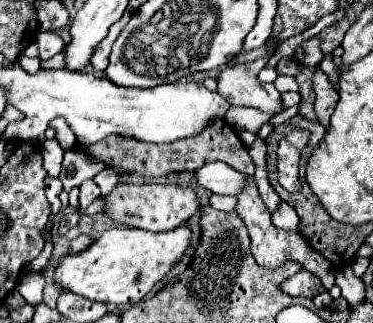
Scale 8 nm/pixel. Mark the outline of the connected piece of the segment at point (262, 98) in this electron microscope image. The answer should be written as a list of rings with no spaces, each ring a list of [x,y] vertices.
[[[268,57],[238,63],[222,69],[218,77],[218,93],[230,103],[240,107],[254,107],[264,113],[280,113],[284,111],[280,103],[280,93],[272,83],[260,83],[258,71],[266,67]]]

